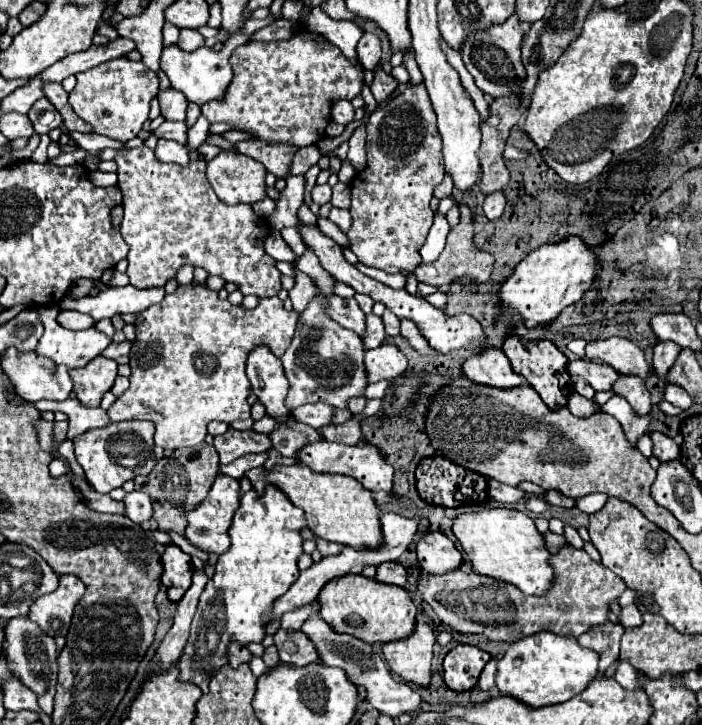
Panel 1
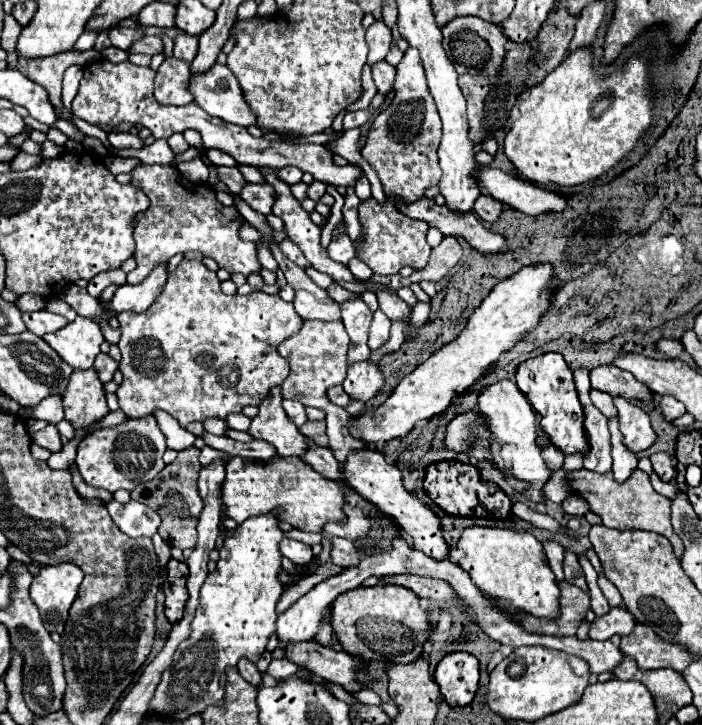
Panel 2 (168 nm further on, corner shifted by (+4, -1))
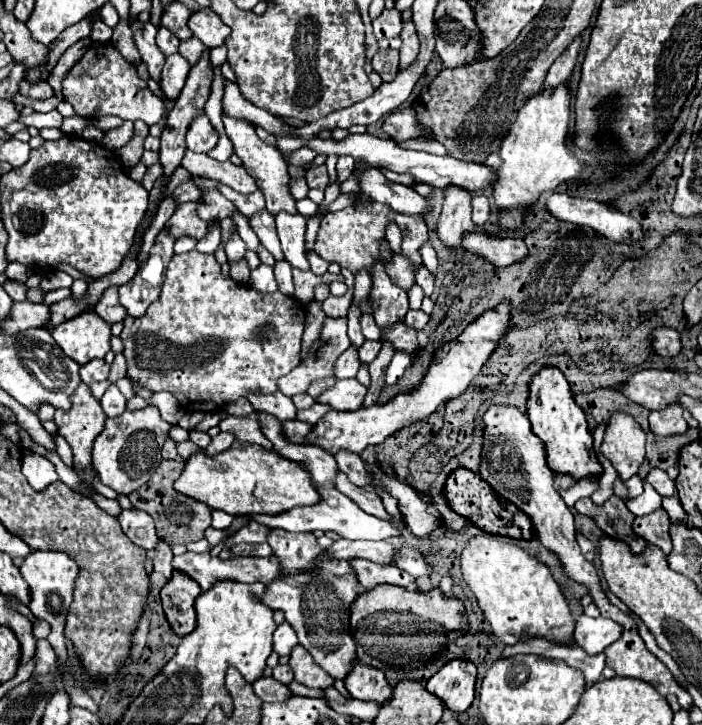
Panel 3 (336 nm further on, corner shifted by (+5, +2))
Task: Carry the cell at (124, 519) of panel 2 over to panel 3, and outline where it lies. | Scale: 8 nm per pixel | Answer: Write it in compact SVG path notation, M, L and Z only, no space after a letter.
M123 511L119 515L119 525L123 529L123 533L141 549L145 551L151 551L155 549L155 545L159 543L159 537L155 533L155 525L153 525L153 519L143 513L143 511Z

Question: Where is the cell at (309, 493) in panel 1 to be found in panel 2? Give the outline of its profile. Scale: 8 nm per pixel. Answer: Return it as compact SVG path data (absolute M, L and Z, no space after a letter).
M276 456L270 462L256 462L256 460L248 460L248 458L232 458L230 462L226 462L226 478L222 484L222 502L226 508L226 514L236 520L238 524L242 524L244 520L248 520L250 516L258 516L258 514L268 514L272 508L282 506L282 522L292 524L294 528L302 530L302 532L316 532L316 534L324 534L324 526L330 522L346 522L346 514L344 514L344 488L340 482L336 480L326 480L324 476L320 476L318 472L314 472L308 464L304 464L298 458L280 458Z

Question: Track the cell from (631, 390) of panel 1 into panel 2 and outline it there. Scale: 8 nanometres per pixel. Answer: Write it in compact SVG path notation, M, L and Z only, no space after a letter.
M622 396L614 398L614 404L618 408L624 444L636 454L646 450L648 446L652 446L656 440L656 432L652 430L650 416L638 404L632 404L630 400L626 400Z

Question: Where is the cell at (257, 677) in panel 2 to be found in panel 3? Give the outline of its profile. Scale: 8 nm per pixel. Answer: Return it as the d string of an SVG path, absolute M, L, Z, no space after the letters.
M261 677L253 683L255 695L261 697L261 701L265 703L273 703L273 701L285 701L289 697L293 697L291 689L279 681L275 681L273 677Z

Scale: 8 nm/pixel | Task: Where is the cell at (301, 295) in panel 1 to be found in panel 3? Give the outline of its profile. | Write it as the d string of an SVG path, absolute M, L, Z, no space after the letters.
M263 209L263 211L255 213L255 215L251 215L249 223L251 223L253 231L257 233L261 245L263 245L265 249L269 249L277 261L285 259L285 257L283 257L283 251L281 251L281 245L279 245L279 237L277 237L277 229L275 229L275 219L273 219L273 215L271 215L267 209Z

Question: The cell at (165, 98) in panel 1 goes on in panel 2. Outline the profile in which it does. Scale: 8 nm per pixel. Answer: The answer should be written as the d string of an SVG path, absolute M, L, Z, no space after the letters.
M166 58L156 72L154 96L158 104L184 106L192 102L190 92L186 90L186 80L190 76L190 64L178 58Z

